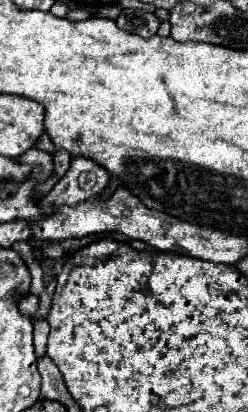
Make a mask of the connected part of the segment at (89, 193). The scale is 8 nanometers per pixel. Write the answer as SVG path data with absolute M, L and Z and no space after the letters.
M84 157L72 159L66 175L44 197L42 207L46 213L52 213L58 205L76 205L80 201L92 199L104 191L108 181L110 177L106 177L104 169L94 165L94 161L86 161Z

